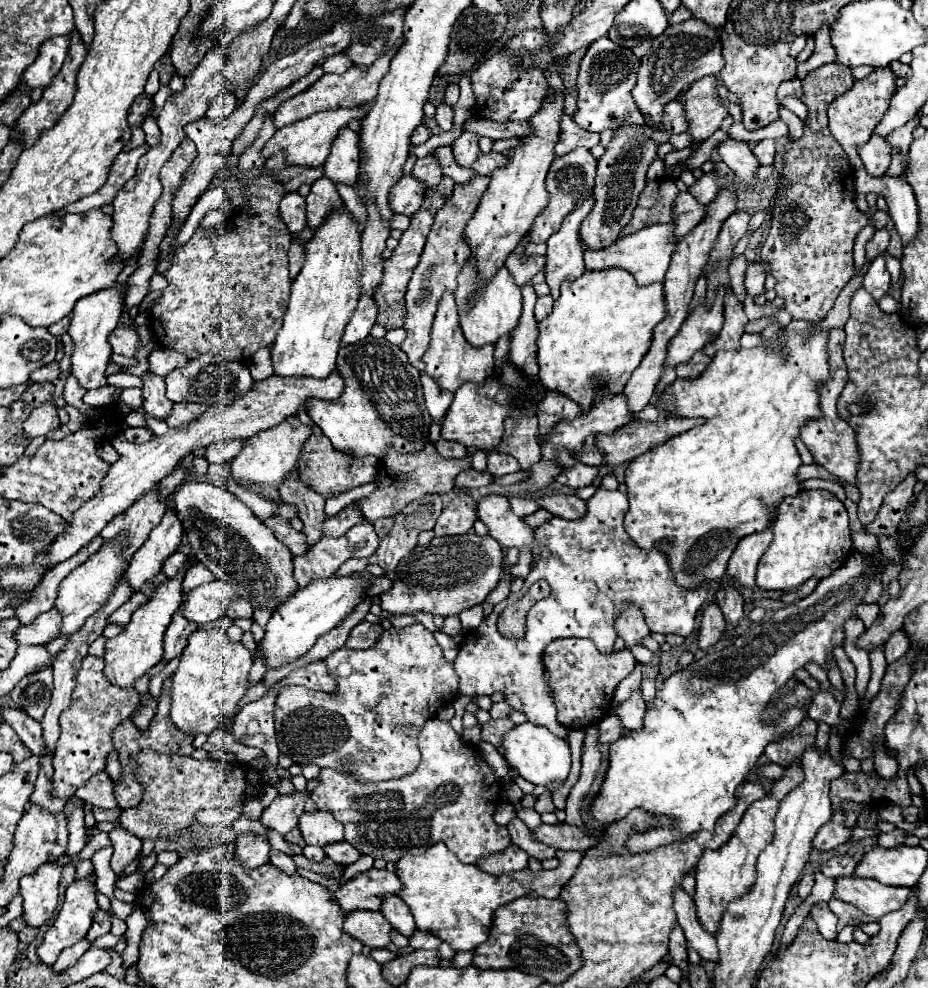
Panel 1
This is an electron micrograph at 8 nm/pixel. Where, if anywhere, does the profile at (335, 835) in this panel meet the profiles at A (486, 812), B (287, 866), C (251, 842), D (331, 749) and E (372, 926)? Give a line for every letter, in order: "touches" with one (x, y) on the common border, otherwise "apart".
A: touches (335, 819)
B: apart
C: apart
D: apart
E: apart

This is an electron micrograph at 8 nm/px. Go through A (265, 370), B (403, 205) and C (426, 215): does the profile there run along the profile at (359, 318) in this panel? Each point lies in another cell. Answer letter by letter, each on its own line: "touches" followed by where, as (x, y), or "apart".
A: apart
B: apart
C: touches (377, 308)

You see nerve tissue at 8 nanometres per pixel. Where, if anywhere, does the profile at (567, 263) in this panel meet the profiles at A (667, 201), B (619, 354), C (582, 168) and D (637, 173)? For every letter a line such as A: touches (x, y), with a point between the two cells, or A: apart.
A: apart
B: touches (569, 281)
C: touches (566, 215)
D: touches (583, 220)

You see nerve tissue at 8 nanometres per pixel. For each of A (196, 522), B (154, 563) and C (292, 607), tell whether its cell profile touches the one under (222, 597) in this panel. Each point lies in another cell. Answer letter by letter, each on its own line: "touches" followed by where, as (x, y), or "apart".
A: touches (229, 583)
B: apart
C: apart

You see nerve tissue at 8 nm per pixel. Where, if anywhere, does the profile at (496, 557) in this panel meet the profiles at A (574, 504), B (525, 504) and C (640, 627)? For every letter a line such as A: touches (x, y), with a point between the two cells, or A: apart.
A: apart
B: apart
C: apart

